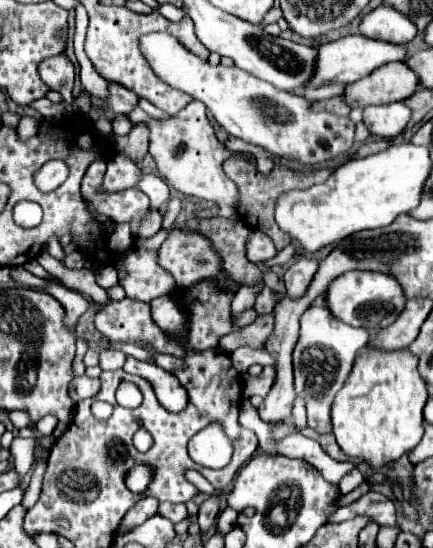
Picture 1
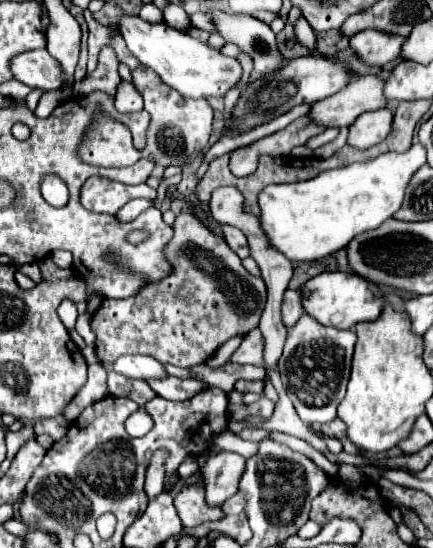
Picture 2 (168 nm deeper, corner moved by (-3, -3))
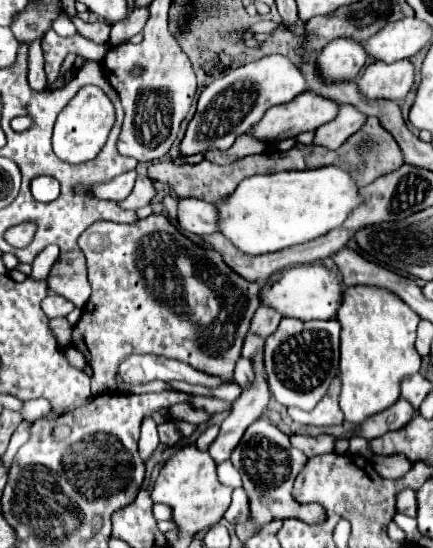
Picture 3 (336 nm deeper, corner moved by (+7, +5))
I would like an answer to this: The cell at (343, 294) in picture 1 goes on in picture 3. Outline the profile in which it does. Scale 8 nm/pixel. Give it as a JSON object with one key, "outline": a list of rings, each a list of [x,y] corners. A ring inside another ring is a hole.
{"outline":[[[318,264],[280,270],[272,274],[270,280],[260,290],[260,304],[270,304],[270,308],[282,312],[282,316],[300,320],[330,320],[334,318],[340,302],[342,302],[342,288],[338,276]]]}

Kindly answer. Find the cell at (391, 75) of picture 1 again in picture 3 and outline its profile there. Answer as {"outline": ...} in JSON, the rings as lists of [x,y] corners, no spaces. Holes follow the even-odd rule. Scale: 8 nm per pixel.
{"outline":[[[302,92],[296,100],[270,108],[266,116],[250,130],[250,134],[264,142],[280,142],[296,138],[300,132],[316,130],[328,124],[338,114],[338,104],[318,94]]]}

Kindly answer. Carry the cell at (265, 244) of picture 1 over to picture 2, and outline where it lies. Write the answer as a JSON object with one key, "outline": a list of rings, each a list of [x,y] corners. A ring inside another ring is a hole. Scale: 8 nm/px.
{"outline":[[[222,226],[222,234],[224,234],[224,240],[228,242],[228,246],[230,246],[240,258],[248,258],[248,256],[250,256],[248,240],[246,240],[246,236],[244,236],[238,228]]]}

